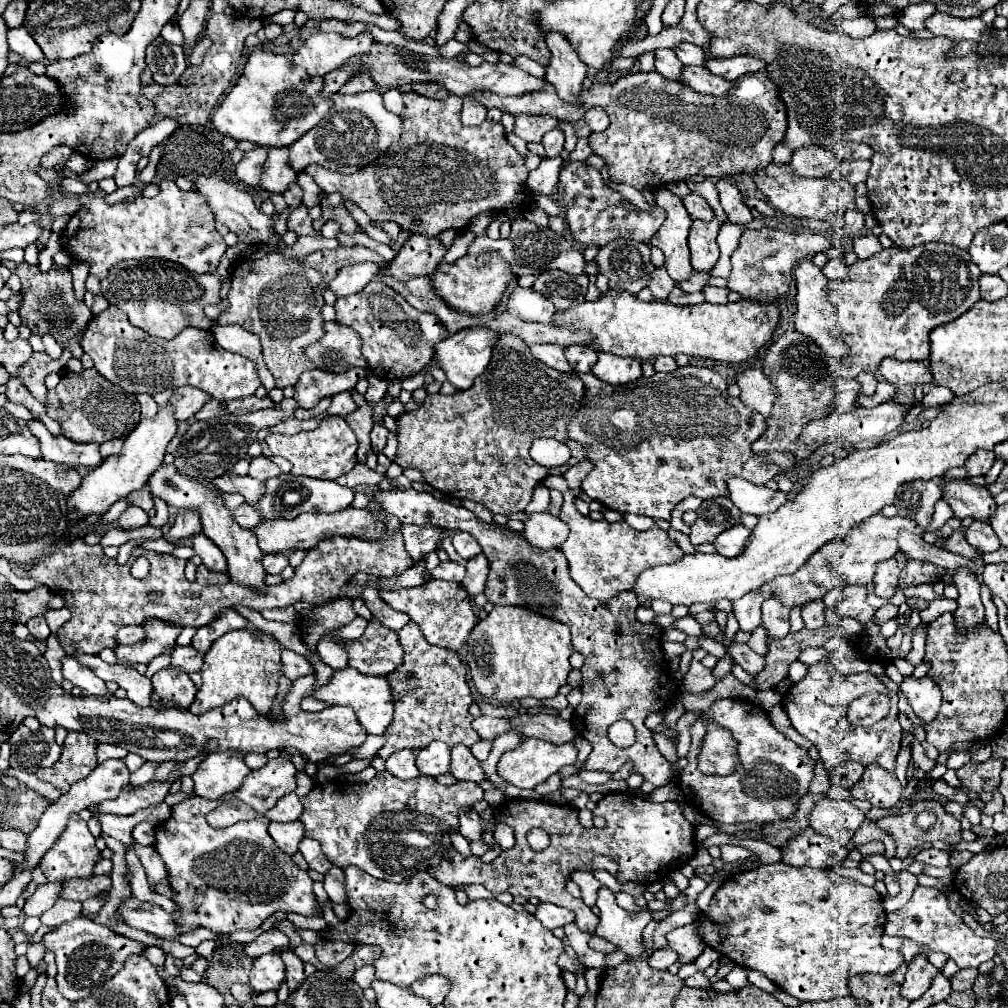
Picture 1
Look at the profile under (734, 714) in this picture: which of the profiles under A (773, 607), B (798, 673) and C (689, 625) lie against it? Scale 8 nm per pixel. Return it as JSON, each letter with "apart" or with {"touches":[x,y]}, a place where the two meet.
{"A":"apart","B":"apart","C":"apart"}

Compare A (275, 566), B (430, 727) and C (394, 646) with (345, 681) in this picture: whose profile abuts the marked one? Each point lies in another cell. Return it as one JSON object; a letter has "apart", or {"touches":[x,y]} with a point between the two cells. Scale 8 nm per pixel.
{"A":"apart","B":{"touches":[393,704]},"C":{"touches":[366,674]}}

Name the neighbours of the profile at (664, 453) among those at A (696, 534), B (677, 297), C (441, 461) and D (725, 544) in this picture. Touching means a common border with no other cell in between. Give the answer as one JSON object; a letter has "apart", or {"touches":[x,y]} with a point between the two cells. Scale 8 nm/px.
{"A":{"touches":[715,497]},"B":"apart","C":{"touches":[580,401]},"D":"apart"}

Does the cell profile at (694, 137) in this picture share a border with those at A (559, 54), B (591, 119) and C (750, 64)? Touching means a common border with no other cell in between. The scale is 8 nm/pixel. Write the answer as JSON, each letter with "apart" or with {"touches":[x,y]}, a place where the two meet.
{"A":{"touches":[564,99]},"B":{"touches":[605,113]},"C":{"touches":[750,73]}}

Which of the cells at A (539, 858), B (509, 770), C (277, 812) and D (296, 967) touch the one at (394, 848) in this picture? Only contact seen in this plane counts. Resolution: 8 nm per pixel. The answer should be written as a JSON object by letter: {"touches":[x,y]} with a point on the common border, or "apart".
{"A":{"touches":[440,859]},"B":"apart","C":{"touches":[302,808]},"D":"apart"}

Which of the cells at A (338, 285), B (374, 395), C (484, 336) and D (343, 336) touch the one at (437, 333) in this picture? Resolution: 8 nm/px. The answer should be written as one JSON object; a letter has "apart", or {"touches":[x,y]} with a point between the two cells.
{"A":{"touches":[359,290]},"B":{"touches":[381,378]},"C":{"touches":[438,342]},"D":{"touches":[359,337]}}

